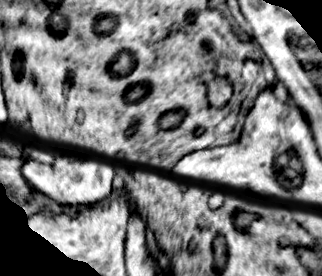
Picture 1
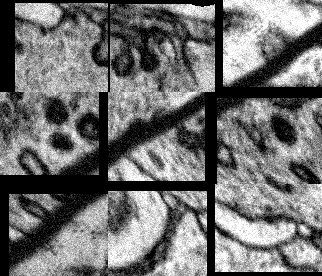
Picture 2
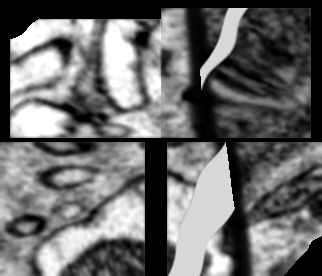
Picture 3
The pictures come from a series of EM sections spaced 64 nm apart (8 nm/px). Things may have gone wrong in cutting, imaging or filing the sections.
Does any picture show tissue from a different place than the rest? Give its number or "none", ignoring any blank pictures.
none

